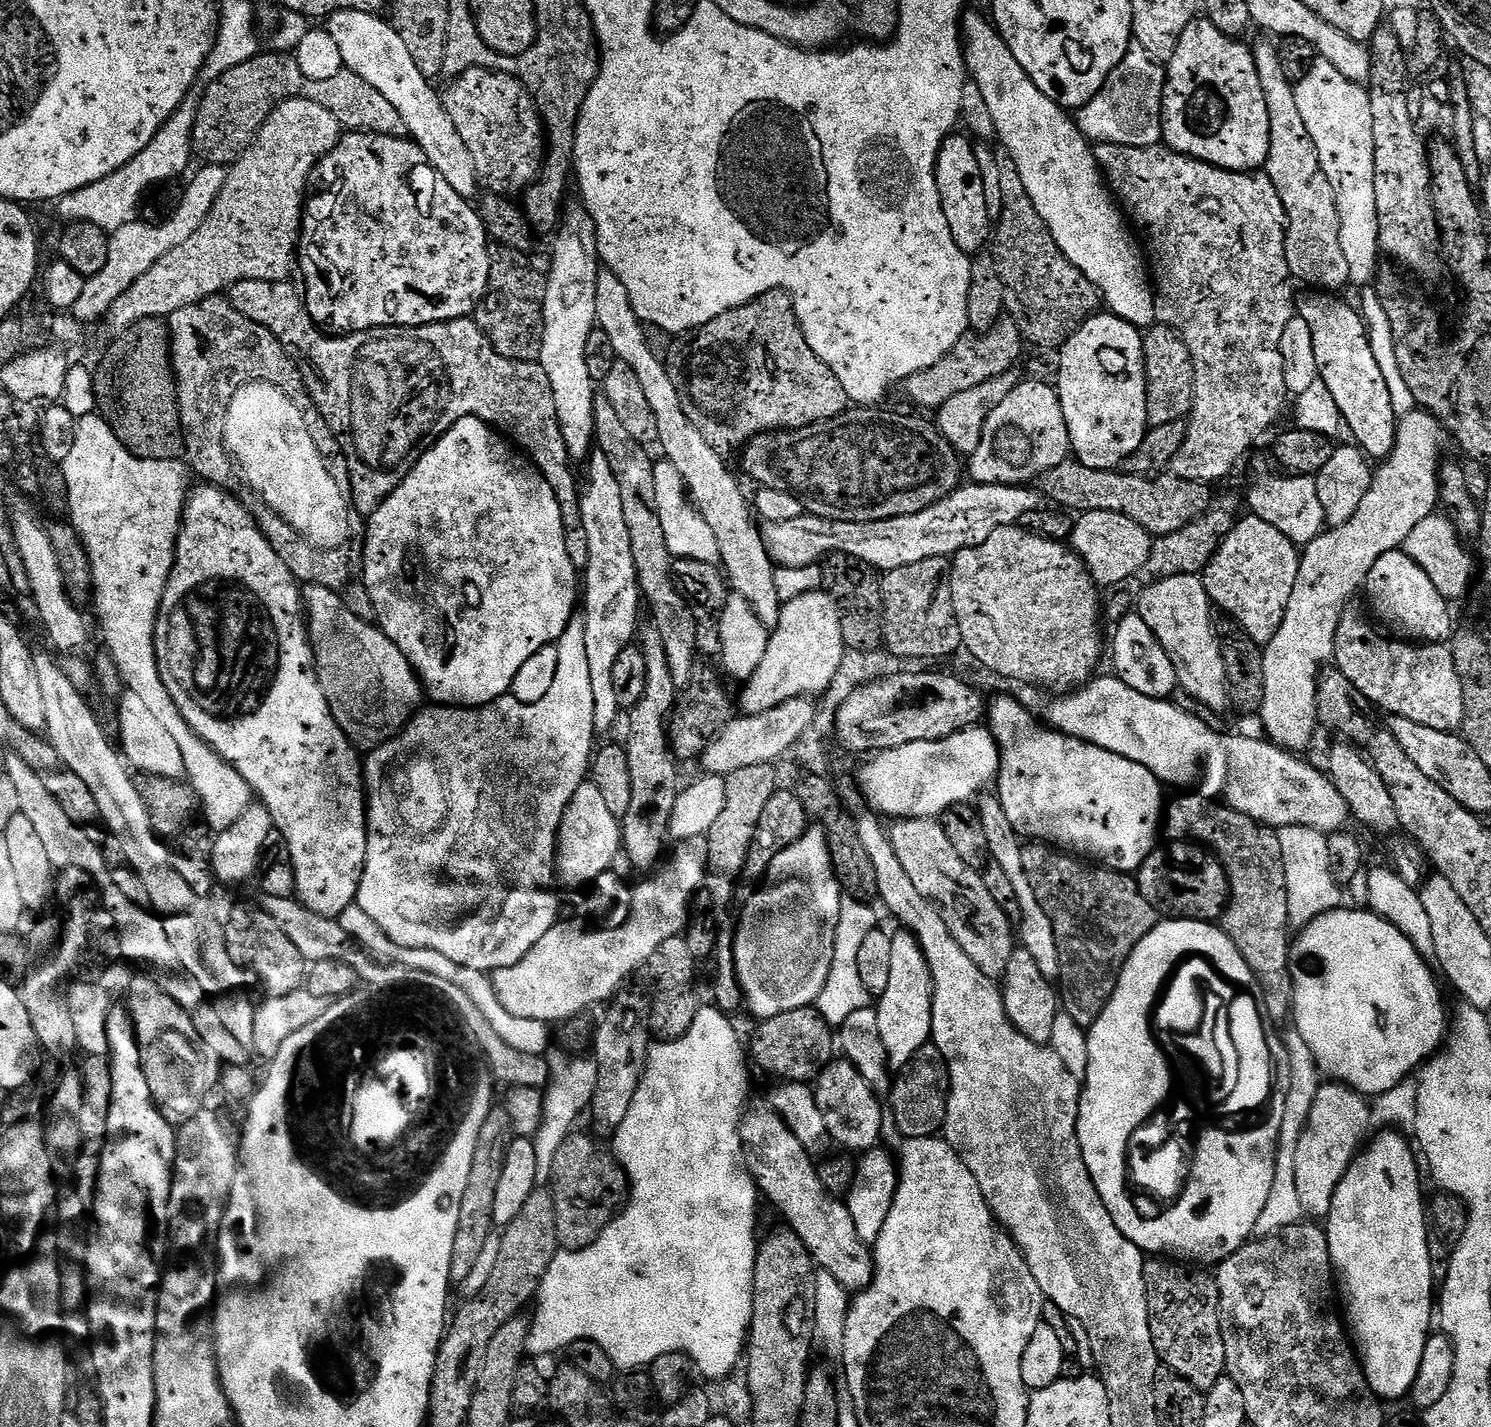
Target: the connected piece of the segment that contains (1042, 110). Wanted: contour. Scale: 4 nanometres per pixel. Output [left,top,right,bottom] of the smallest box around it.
[962,15,1157,329]

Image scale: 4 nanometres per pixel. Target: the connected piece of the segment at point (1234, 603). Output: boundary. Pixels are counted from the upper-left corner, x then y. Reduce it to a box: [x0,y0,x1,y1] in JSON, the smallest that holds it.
[1202,514,1302,646]

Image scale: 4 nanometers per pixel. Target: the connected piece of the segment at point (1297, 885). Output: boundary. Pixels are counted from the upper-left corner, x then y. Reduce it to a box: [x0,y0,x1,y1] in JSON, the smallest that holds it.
[1276,828,1341,929]

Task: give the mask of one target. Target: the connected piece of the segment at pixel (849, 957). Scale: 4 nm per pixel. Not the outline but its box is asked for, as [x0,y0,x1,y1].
[818,894,877,1026]

